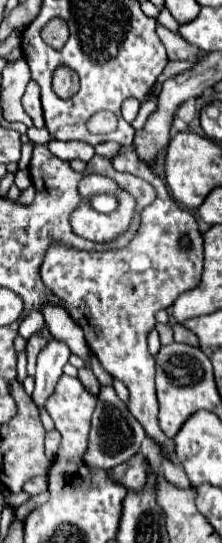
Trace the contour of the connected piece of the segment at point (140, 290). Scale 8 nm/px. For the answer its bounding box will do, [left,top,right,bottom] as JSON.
[41,150,203,460]

